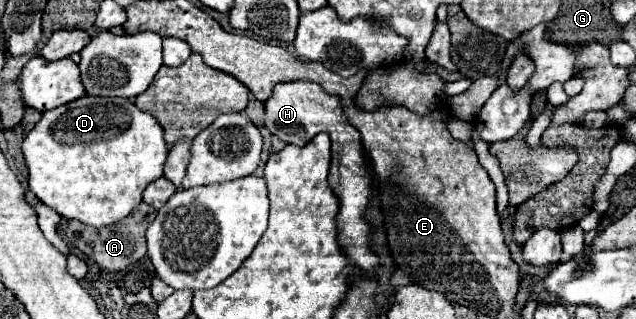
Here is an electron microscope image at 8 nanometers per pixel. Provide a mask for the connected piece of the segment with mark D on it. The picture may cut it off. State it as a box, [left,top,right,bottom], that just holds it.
[23,97,167,227]

